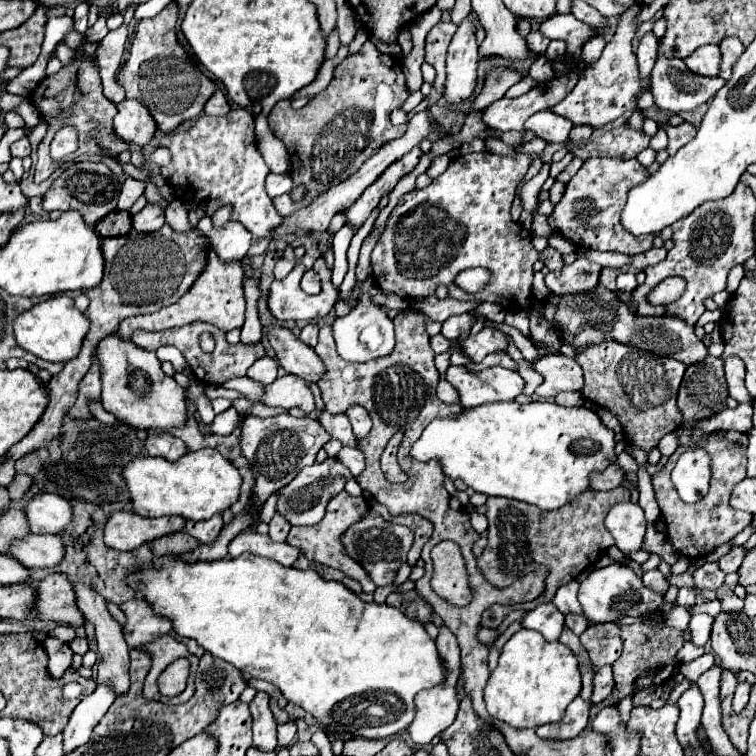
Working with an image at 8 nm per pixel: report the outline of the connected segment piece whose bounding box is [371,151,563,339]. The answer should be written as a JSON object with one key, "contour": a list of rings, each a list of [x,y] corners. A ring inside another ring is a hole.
{"contour":[[[489,151],[481,153],[469,153],[455,157],[447,171],[441,173],[437,179],[433,179],[427,187],[415,189],[401,197],[397,207],[391,211],[387,227],[377,243],[377,247],[371,253],[371,267],[373,277],[379,285],[379,289],[395,293],[403,299],[419,299],[419,297],[431,297],[435,295],[437,285],[449,287],[449,297],[457,301],[489,301],[497,303],[505,311],[519,311],[519,309],[539,309],[539,317],[553,317],[553,331],[561,339],[563,327],[555,319],[555,311],[559,305],[559,297],[549,293],[545,299],[537,301],[533,295],[533,263],[539,259],[539,253],[531,245],[531,233],[523,229],[519,223],[511,219],[511,201],[515,197],[517,185],[525,177],[527,169],[531,165],[531,155],[523,151],[515,151],[513,157],[495,155]],[[467,267],[485,267],[491,271],[489,285],[475,293],[467,295],[459,287],[453,287],[453,279],[461,269]]]}

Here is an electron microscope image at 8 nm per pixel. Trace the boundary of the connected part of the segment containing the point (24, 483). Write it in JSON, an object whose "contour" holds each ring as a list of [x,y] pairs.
{"contour":[[[17,473],[15,479],[13,479],[13,483],[7,487],[9,489],[9,497],[13,501],[19,501],[31,489],[31,485],[33,485],[33,479],[29,475],[19,475]]]}

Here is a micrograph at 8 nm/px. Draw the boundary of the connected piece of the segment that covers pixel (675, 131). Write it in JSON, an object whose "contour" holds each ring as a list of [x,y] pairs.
{"contour":[[[685,121],[683,125],[677,125],[677,127],[665,123],[663,129],[665,129],[665,133],[669,135],[669,155],[675,155],[675,153],[677,153],[683,145],[687,145],[687,143],[695,137],[695,133],[697,133],[697,129],[695,129],[691,123],[687,123],[687,121]]]}

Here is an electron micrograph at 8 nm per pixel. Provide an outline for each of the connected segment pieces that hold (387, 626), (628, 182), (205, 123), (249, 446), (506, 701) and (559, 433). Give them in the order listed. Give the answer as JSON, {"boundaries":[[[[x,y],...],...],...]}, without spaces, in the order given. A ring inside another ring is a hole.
{"boundaries":[[[[251,553],[241,555],[237,559],[221,559],[221,561],[213,561],[213,563],[183,563],[175,557],[163,557],[159,559],[159,565],[163,565],[165,573],[159,575],[157,569],[149,569],[145,567],[145,571],[137,573],[135,577],[131,577],[131,587],[137,589],[151,605],[155,611],[161,611],[161,615],[173,619],[173,627],[181,637],[189,637],[195,639],[205,651],[213,653],[215,657],[229,661],[231,665],[235,665],[237,669],[249,673],[255,679],[263,679],[273,683],[275,687],[279,687],[279,691],[283,693],[283,697],[299,707],[303,707],[307,713],[311,713],[321,727],[329,727],[335,733],[349,733],[351,737],[363,737],[363,739],[391,739],[393,735],[397,735],[399,731],[405,731],[413,717],[415,717],[415,695],[423,689],[431,689],[433,685],[443,685],[447,679],[447,669],[445,663],[439,657],[435,639],[431,639],[425,631],[425,627],[407,617],[401,609],[391,607],[387,603],[365,603],[361,601],[351,589],[347,589],[343,583],[339,581],[325,581],[321,579],[313,569],[301,571],[295,567],[283,567],[277,565],[275,561],[269,559],[261,559],[261,557],[253,557]]],[[[595,157],[595,159],[587,159],[583,163],[583,167],[577,171],[577,175],[567,183],[565,193],[561,197],[561,201],[553,207],[553,213],[547,217],[549,225],[563,235],[565,239],[569,239],[571,243],[577,245],[577,249],[597,249],[597,251],[619,251],[619,253],[627,253],[627,255],[637,255],[637,253],[647,253],[653,247],[653,239],[655,235],[631,235],[623,225],[621,225],[621,213],[627,201],[627,193],[633,185],[639,185],[643,181],[649,179],[649,171],[637,161],[637,159],[611,159],[611,157]]],[[[233,109],[229,115],[223,117],[207,117],[201,115],[195,123],[175,131],[173,135],[165,135],[161,139],[161,145],[171,151],[171,165],[161,167],[161,175],[167,179],[167,183],[173,185],[173,191],[183,201],[201,203],[205,199],[219,199],[219,205],[233,205],[233,221],[243,223],[253,237],[269,237],[281,223],[283,215],[273,207],[271,197],[265,193],[265,177],[269,173],[269,167],[265,165],[263,157],[259,155],[255,147],[255,133],[253,133],[253,115],[247,109]]],[[[283,413],[283,415],[277,415],[277,417],[261,419],[261,417],[249,415],[243,421],[241,451],[253,465],[255,501],[259,505],[263,505],[273,491],[279,491],[281,487],[289,485],[305,465],[313,465],[317,451],[329,439],[331,437],[323,429],[323,425],[317,419],[311,419],[311,417],[297,419],[289,413]]],[[[537,605],[535,609],[527,611],[521,623],[525,629],[517,631],[505,643],[499,657],[499,665],[487,681],[485,703],[491,717],[515,729],[535,729],[547,723],[561,721],[567,705],[581,691],[581,671],[575,655],[563,643],[559,643],[559,637],[565,627],[565,617],[555,605]]],[[[515,401],[485,403],[457,417],[433,419],[415,441],[411,455],[417,461],[439,459],[443,473],[451,479],[461,477],[469,487],[487,497],[509,497],[533,503],[543,511],[559,509],[591,489],[591,473],[605,471],[615,461],[615,433],[603,425],[589,407],[561,407],[557,403],[537,401],[519,405]]]]}

